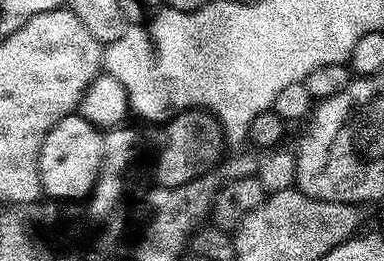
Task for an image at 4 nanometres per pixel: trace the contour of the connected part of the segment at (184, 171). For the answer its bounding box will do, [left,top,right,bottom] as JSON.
[152,108,224,188]

